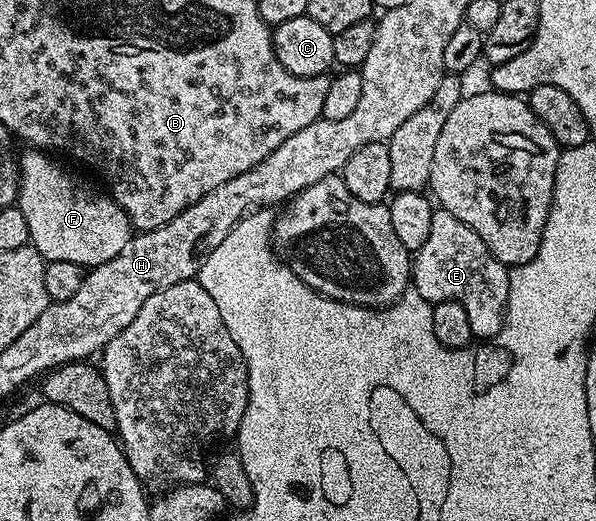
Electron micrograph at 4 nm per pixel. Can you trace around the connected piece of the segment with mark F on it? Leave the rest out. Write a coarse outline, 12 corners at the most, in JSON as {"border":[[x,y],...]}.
{"border":[[50,153],[18,155],[17,205],[47,262],[100,266],[129,216]]}

